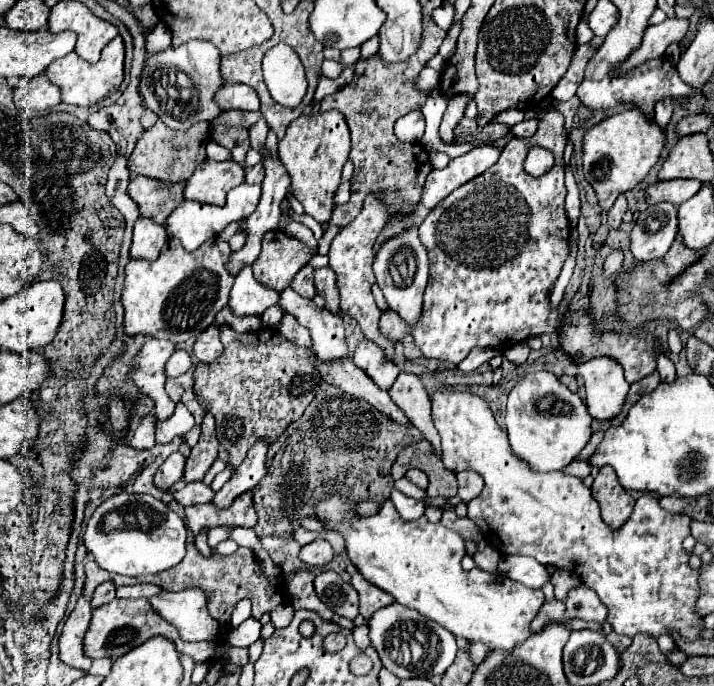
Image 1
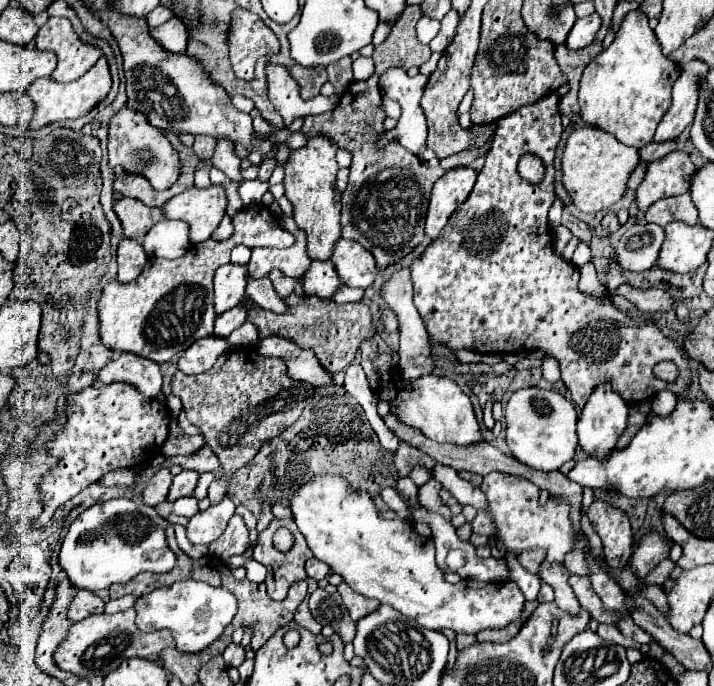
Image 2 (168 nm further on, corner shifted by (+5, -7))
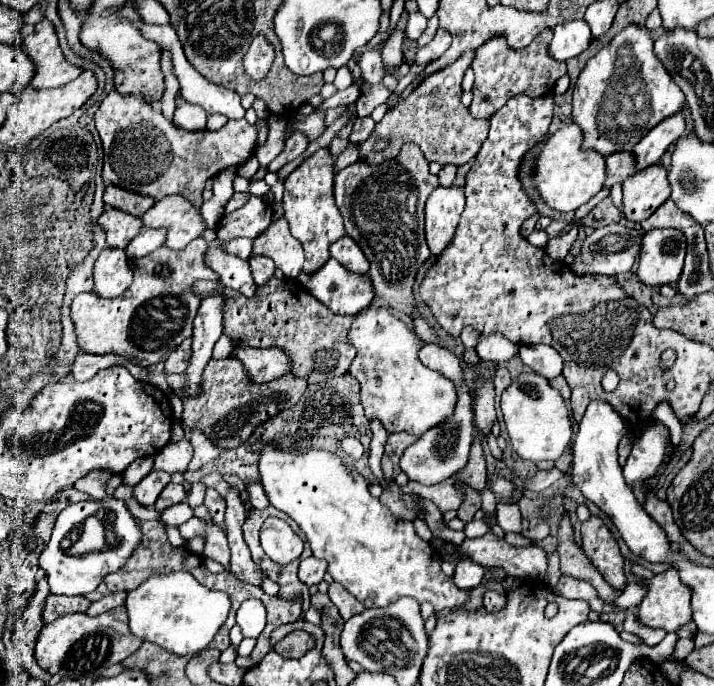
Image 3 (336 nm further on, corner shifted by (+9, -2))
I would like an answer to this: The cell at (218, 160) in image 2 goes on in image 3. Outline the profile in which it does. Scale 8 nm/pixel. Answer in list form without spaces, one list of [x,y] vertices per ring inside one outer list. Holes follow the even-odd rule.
[[[253,155],[239,167],[238,174],[242,177],[250,179],[258,171],[259,167],[257,158]]]

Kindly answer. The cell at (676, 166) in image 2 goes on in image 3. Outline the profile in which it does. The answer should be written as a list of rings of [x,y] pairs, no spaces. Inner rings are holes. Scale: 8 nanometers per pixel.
[[[663,163],[649,165],[623,181],[623,215],[629,221],[647,219],[671,195]]]

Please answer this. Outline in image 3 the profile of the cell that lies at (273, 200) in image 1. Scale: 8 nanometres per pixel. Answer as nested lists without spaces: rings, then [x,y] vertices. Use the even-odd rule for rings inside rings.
[[[223,293],[207,295],[201,301],[201,307],[199,307],[199,313],[197,313],[195,325],[193,325],[193,355],[191,355],[191,365],[185,371],[187,373],[187,381],[185,381],[185,393],[187,395],[195,395],[199,391],[203,367],[211,359],[213,345],[221,337],[223,307],[225,307]]]

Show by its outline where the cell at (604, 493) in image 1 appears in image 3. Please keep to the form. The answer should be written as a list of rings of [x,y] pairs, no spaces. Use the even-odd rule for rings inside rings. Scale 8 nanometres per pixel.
[[[591,515],[581,525],[581,537],[583,537],[583,551],[587,553],[591,563],[603,573],[607,583],[611,583],[615,589],[625,589],[627,581],[623,573],[623,555],[619,551],[617,539],[603,523],[603,519]]]

